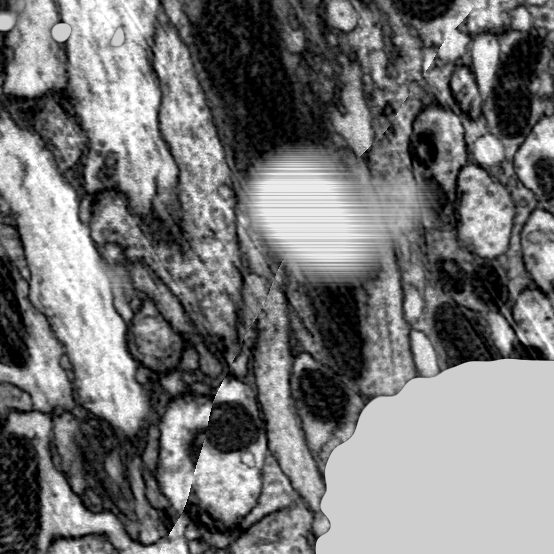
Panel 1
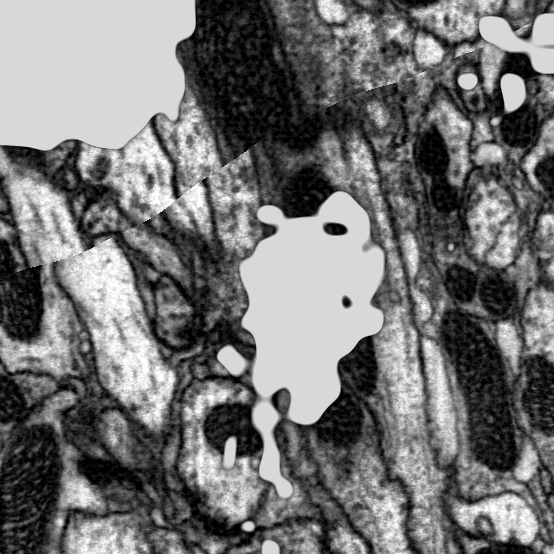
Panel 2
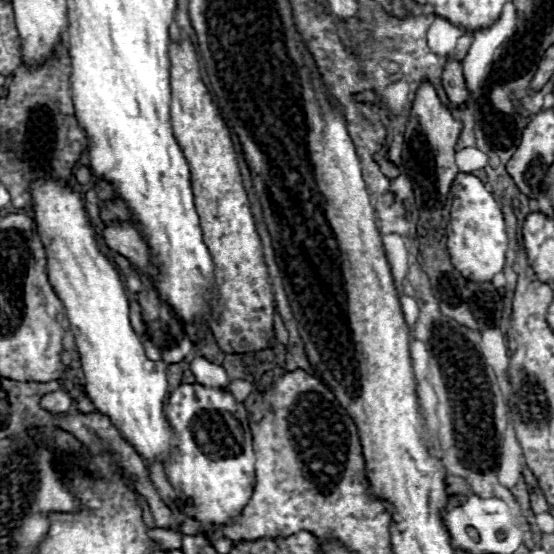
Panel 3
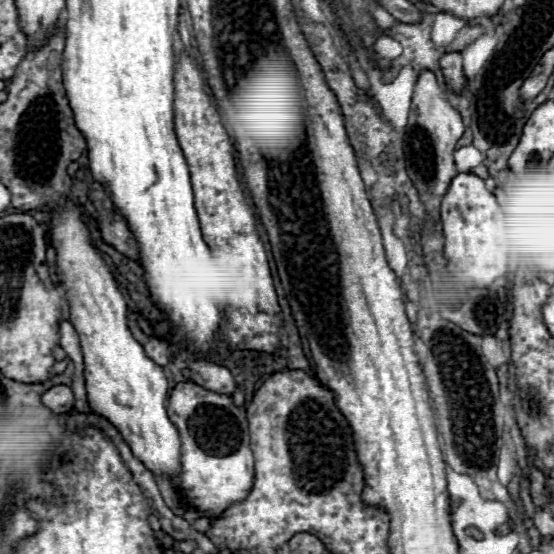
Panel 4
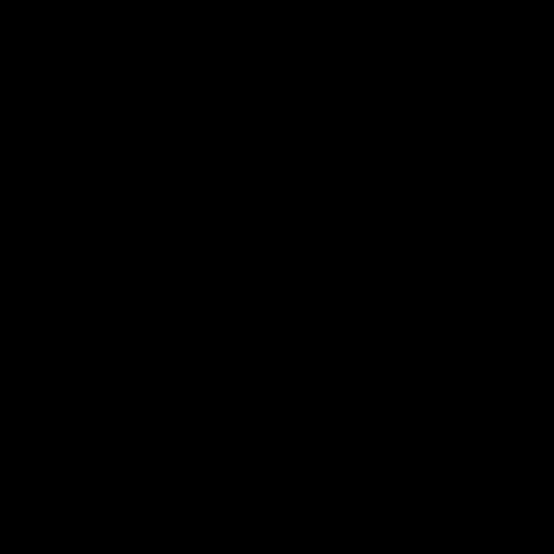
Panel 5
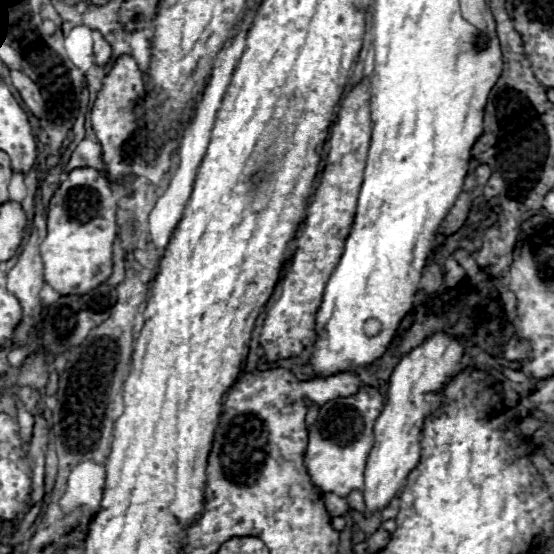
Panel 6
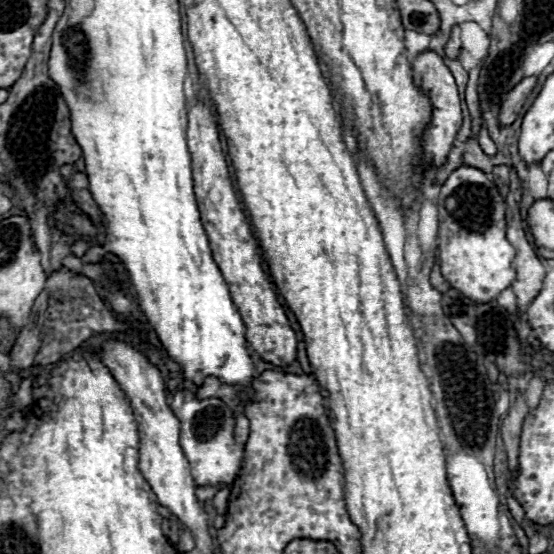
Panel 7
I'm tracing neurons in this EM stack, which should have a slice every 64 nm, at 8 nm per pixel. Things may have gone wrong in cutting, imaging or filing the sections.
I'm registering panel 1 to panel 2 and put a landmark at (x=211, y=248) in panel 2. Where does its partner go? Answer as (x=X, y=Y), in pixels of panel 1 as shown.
(x=190, y=266)

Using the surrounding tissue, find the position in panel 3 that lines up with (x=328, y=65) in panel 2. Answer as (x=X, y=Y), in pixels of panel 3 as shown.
(x=342, y=59)

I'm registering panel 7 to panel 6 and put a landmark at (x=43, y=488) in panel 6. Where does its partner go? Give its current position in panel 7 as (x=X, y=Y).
(x=510, y=488)

